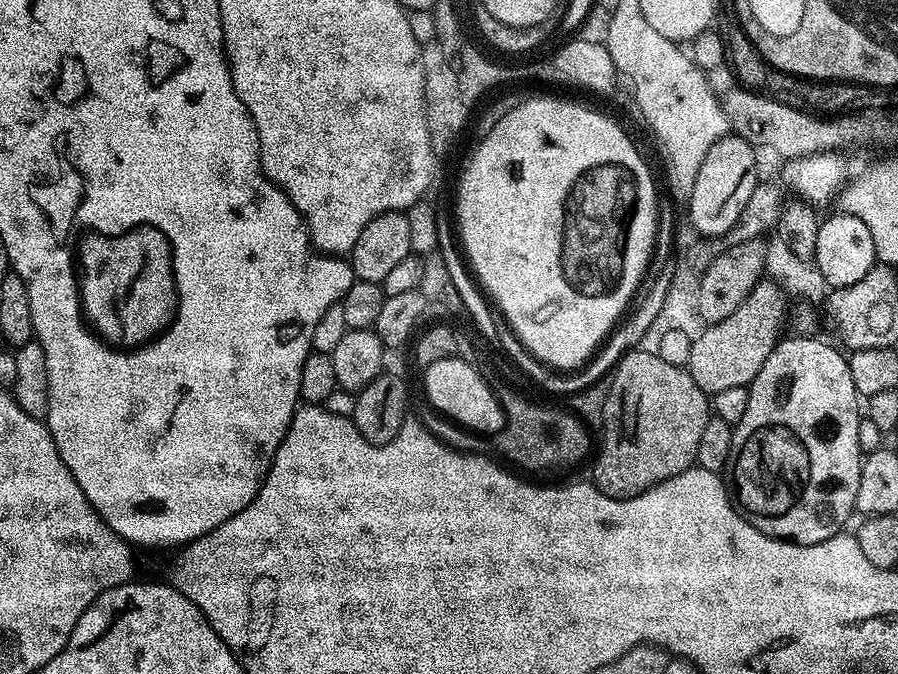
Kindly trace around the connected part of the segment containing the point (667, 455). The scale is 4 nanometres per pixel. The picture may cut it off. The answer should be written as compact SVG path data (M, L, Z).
M654 350L640 351L627 352L611 369L612 385L606 398L602 425L604 441L596 456L594 483L601 492L616 500L628 500L693 467L698 454L698 441L702 439L702 430L706 430L706 422L710 418L709 393L701 390L698 382L690 378L687 367L670 366L670 362L658 358Z

